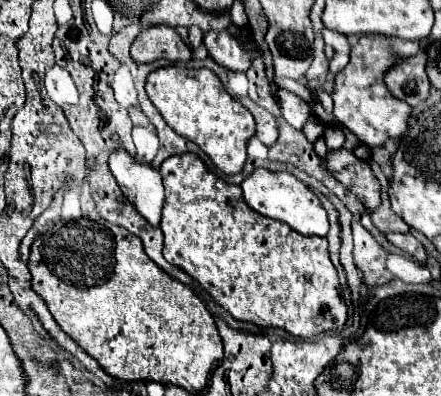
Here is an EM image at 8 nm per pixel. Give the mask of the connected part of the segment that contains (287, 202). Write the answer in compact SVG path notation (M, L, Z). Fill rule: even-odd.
M254 169L244 181L242 181L242 189L244 189L244 199L246 203L262 213L264 217L270 219L278 219L288 223L294 231L298 231L300 235L318 235L318 237L326 237L328 233L328 215L326 209L322 207L320 199L292 173L284 171L284 173L274 173L268 169Z

